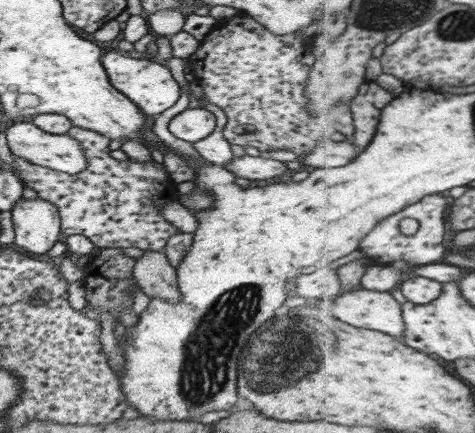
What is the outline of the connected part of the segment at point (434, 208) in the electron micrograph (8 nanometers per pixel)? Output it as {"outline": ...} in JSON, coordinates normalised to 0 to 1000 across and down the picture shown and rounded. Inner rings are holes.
{"outline":[[[928,446],[905,450],[888,464],[869,471],[838,494],[804,506],[783,536],[781,550],[760,559],[758,584],[785,603],[785,610],[823,610],[838,600],[853,600],[872,614],[903,612],[931,605],[939,587],[939,485],[943,462]],[[848,503],[876,503],[884,527],[872,543],[855,543],[842,533],[842,508]]]}

